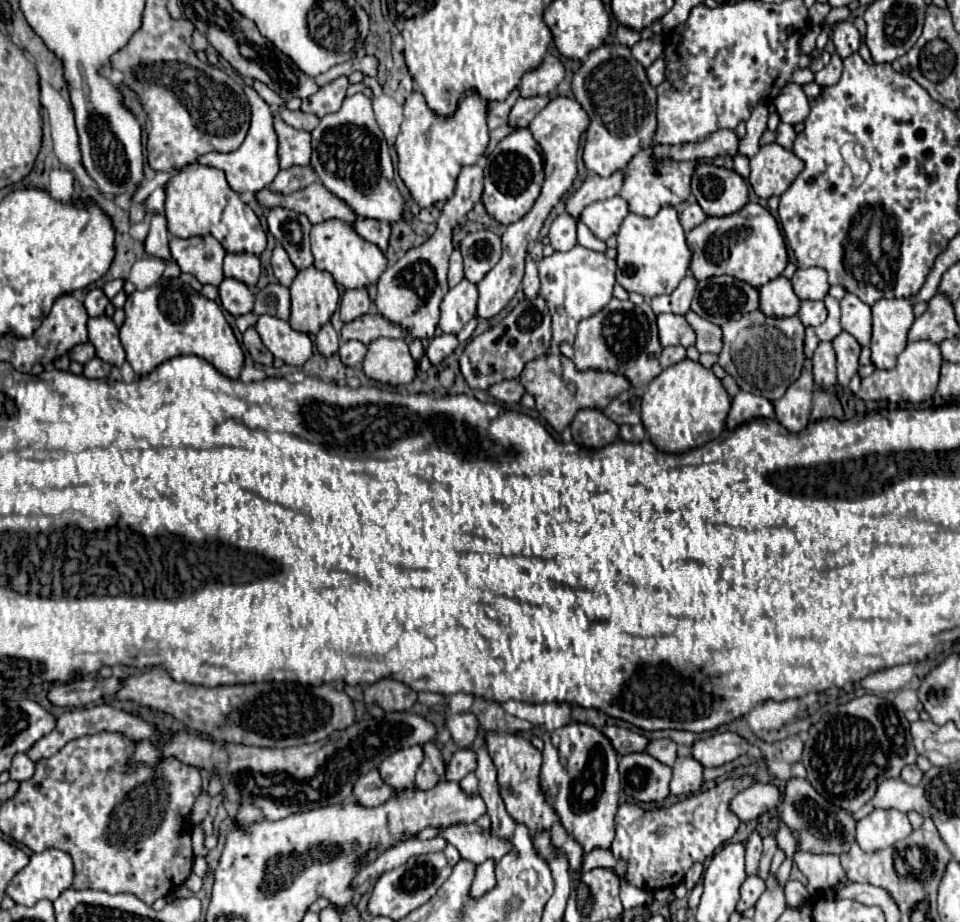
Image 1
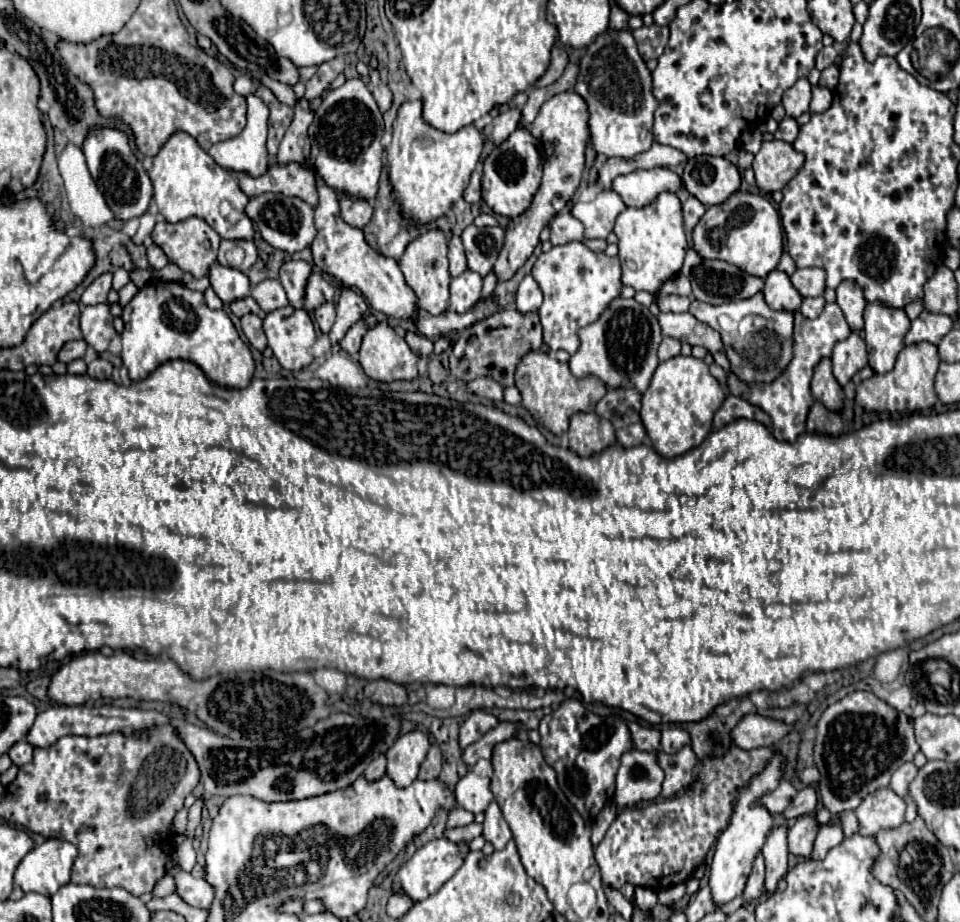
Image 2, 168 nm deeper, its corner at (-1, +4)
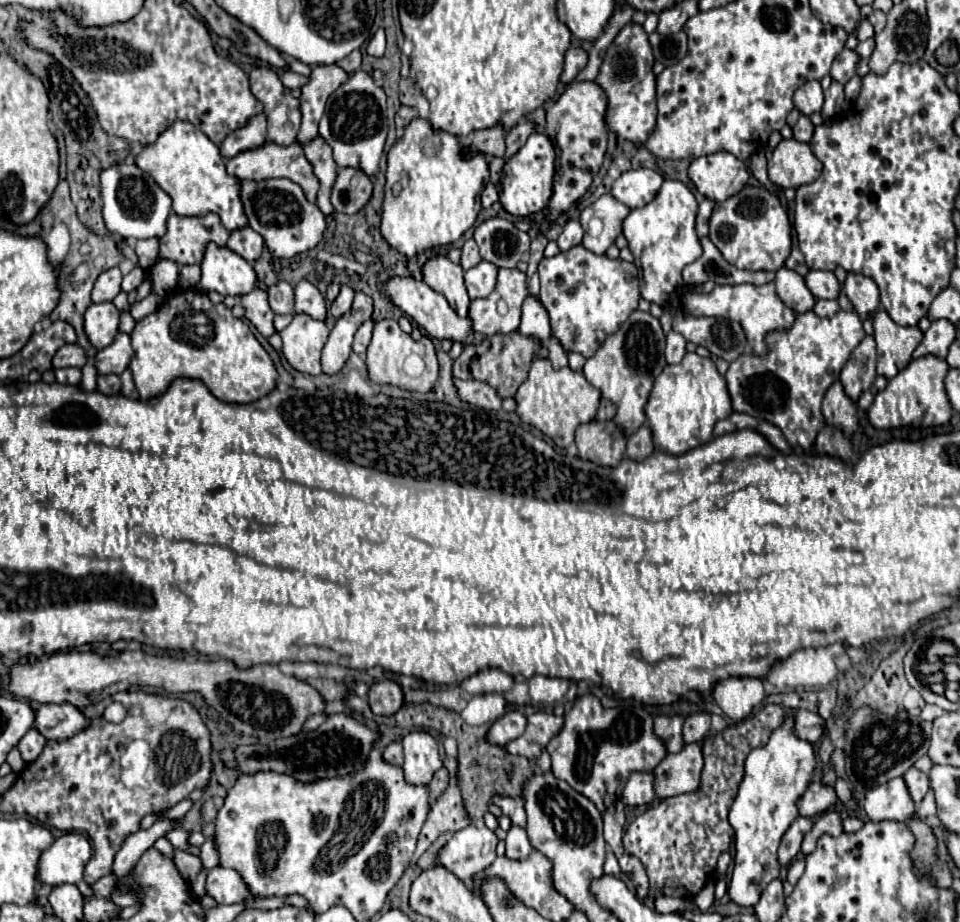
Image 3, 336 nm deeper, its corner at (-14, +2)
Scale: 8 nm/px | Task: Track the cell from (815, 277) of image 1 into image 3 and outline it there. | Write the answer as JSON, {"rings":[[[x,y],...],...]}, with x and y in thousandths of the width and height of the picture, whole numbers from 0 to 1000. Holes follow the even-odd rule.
{"rings":[[[843,293],[843,297],[839,299],[839,308],[847,317],[849,323],[868,323],[868,325],[872,325],[874,317],[876,317],[874,304],[864,293]]]}

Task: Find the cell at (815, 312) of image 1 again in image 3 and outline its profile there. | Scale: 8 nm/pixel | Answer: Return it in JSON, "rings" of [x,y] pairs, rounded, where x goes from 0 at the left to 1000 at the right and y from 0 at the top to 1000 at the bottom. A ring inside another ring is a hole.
{"rings":[[[851,325],[847,332],[847,338],[855,345],[861,345],[861,343],[868,343],[874,338],[874,330],[872,330],[872,325]]]}

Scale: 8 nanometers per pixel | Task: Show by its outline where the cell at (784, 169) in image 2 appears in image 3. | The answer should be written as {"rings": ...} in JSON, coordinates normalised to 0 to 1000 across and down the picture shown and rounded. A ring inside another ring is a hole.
{"rings":[[[814,152],[805,163],[805,171],[801,176],[801,195],[809,202],[832,204],[849,197],[855,189],[855,178],[849,171],[847,163],[839,154],[830,152]]]}

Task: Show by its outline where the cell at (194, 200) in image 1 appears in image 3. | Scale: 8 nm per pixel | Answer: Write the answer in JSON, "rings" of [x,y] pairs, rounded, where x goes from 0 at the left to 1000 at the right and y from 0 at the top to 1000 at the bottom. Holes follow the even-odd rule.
{"rings":[[[193,130],[178,132],[159,156],[149,158],[147,167],[141,169],[141,178],[178,213],[180,228],[186,234],[224,230],[239,252],[245,249],[245,245],[257,245],[257,234],[249,219],[249,195],[236,189],[234,171],[228,167],[228,161],[203,134]]]}

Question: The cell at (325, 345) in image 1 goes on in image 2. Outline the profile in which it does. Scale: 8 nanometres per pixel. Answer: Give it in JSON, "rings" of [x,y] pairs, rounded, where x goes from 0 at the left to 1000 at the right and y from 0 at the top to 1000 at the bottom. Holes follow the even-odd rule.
{"rings":[[[346,328],[335,330],[335,334],[331,334],[331,336],[327,338],[327,347],[329,347],[329,351],[333,354],[335,362],[342,362],[342,360],[344,360],[344,356],[346,356],[346,351],[348,351],[348,345],[350,345],[350,336],[348,336],[348,330],[346,330]]]}

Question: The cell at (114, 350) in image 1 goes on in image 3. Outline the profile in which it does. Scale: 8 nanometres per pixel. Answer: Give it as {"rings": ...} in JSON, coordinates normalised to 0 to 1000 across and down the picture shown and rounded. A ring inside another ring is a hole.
{"rings":[[[105,328],[95,330],[89,336],[86,354],[93,371],[105,380],[107,375],[114,375],[124,360],[124,336],[118,332],[118,328]]]}

